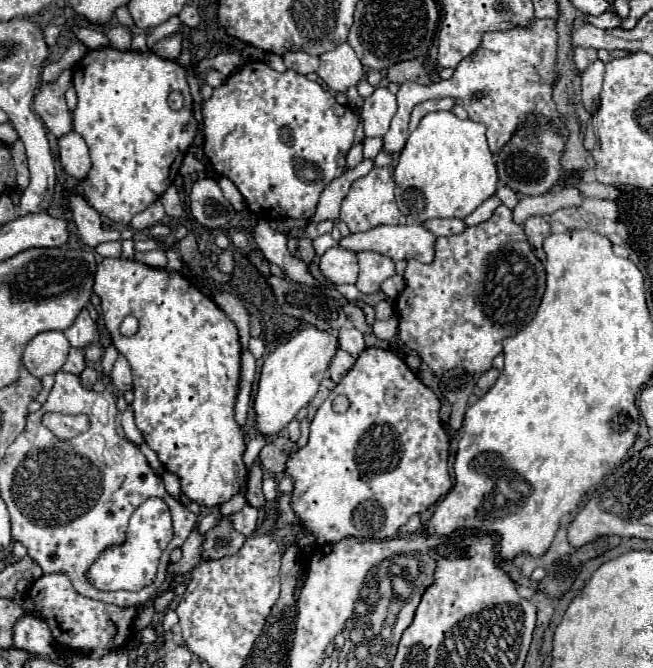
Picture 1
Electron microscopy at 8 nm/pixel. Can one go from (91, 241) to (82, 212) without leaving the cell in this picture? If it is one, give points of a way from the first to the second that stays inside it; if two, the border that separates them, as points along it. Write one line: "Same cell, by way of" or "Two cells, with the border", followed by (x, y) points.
Same cell, by way of (97, 222)

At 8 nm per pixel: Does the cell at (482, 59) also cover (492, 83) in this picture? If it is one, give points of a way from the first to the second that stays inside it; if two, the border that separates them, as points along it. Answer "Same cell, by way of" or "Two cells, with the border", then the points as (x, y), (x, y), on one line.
Same cell, by way of (491, 71)

